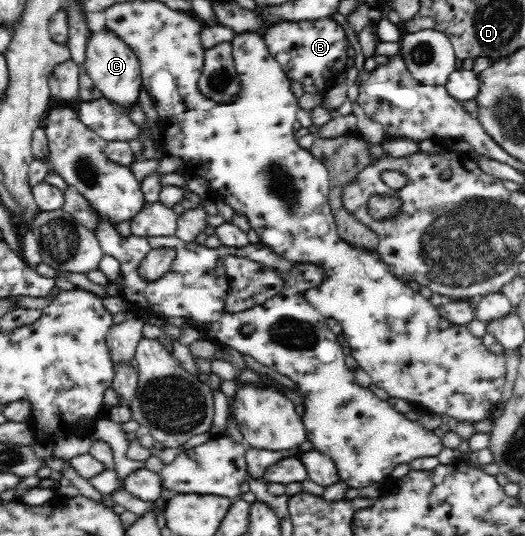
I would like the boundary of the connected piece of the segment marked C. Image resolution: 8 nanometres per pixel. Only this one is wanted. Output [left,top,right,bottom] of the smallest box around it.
[85,28,143,112]

